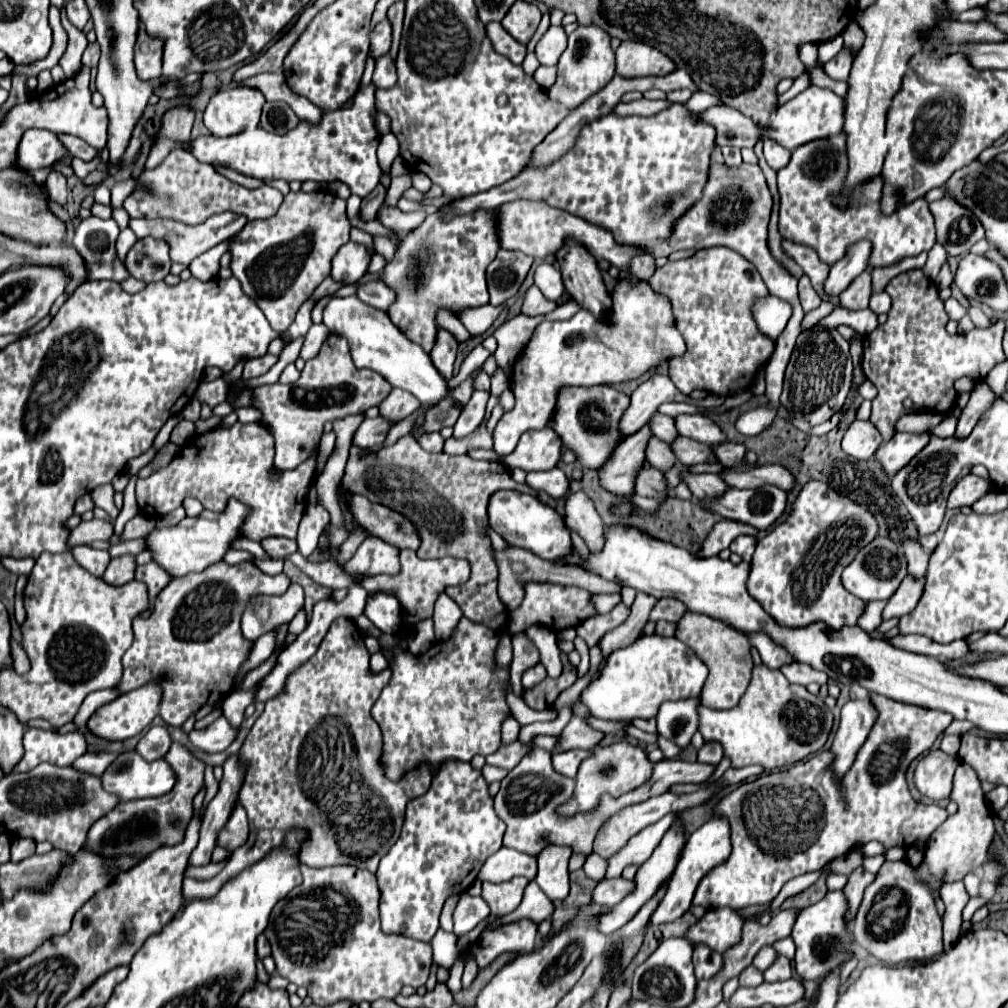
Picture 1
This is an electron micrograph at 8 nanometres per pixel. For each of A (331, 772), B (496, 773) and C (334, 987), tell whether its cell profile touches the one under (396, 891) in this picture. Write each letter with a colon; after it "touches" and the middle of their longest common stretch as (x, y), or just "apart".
A: touches (403, 821)
B: touches (483, 777)
C: touches (380, 918)

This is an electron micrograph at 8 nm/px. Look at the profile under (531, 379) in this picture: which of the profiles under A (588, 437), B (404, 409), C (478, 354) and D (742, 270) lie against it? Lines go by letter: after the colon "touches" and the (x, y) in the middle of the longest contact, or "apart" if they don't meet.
A: touches (573, 385)
B: apart
C: apart
D: touches (674, 319)

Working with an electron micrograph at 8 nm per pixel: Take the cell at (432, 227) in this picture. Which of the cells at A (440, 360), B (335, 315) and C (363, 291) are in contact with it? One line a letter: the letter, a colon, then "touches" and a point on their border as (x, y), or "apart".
A: touches (434, 340)
B: touches (404, 334)
C: touches (391, 290)

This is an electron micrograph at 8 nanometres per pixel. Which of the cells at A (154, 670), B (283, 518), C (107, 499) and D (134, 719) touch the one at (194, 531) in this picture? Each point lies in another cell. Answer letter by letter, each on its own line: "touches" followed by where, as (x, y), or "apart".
A: touches (197, 572)
B: touches (225, 509)
C: apart
D: apart

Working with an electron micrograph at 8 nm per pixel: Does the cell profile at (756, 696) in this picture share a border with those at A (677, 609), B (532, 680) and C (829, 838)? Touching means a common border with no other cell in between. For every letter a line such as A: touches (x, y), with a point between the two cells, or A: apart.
A: apart
B: apart
C: touches (794, 763)

